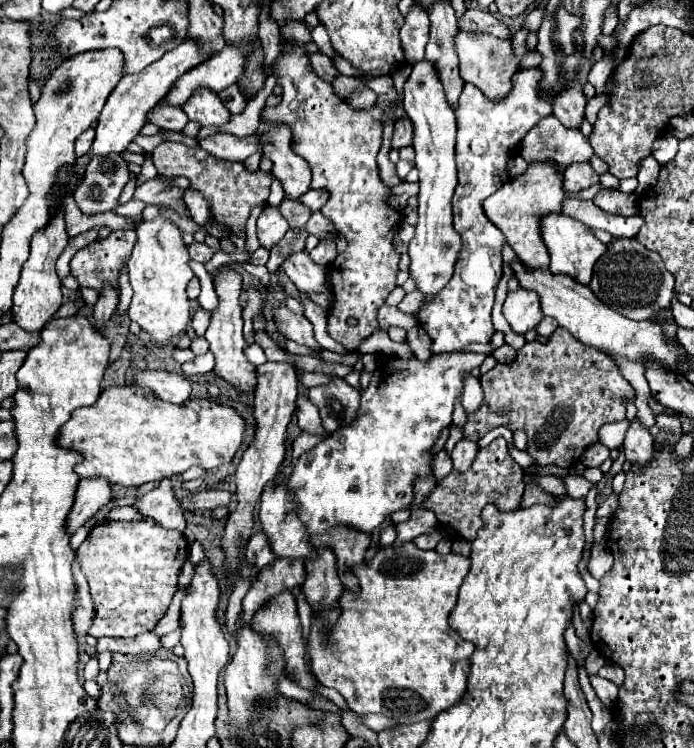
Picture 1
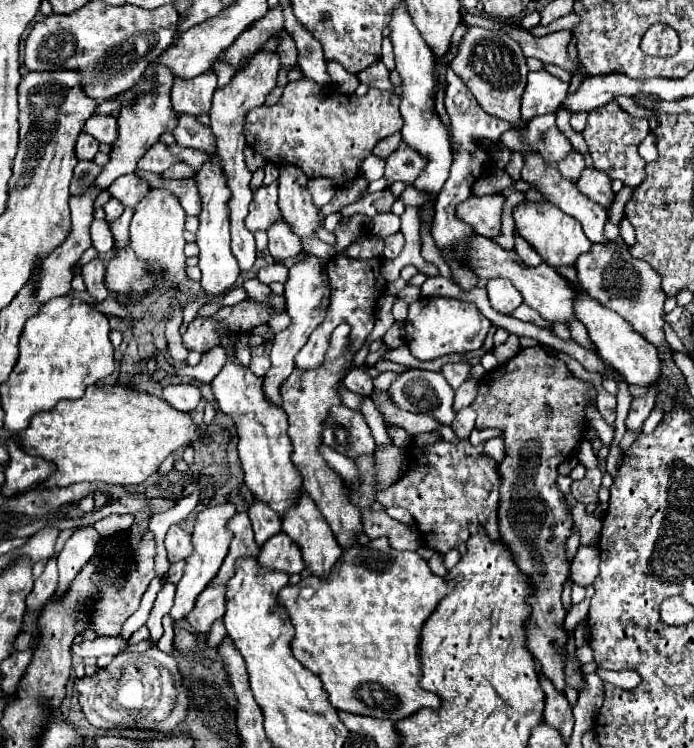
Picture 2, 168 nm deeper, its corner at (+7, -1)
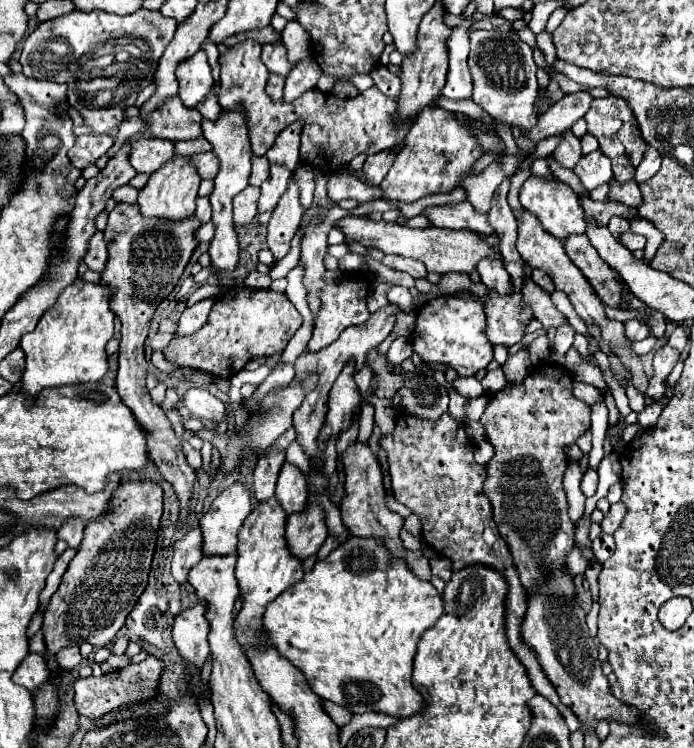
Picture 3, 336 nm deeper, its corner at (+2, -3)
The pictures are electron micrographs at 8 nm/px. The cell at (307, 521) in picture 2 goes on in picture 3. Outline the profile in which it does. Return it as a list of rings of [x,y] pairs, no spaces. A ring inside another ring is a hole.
[[[284,462],[284,466],[280,468],[278,482],[276,482],[276,496],[278,496],[280,504],[282,504],[282,508],[286,510],[286,514],[298,512],[306,504],[306,496],[308,496],[306,478],[290,462]]]

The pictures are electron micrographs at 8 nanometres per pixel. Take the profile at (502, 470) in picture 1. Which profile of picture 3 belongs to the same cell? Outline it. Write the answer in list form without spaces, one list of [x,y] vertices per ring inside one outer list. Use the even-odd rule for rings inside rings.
[[[398,410],[396,428],[392,434],[380,438],[380,446],[388,454],[392,490],[396,500],[408,506],[418,516],[422,524],[424,542],[430,548],[434,548],[438,554],[452,560],[452,572],[460,572],[466,566],[482,564],[494,568],[506,578],[508,594],[506,594],[504,624],[506,624],[508,644],[514,656],[526,668],[528,680],[536,688],[536,692],[546,696],[554,706],[558,706],[558,710],[562,710],[570,732],[578,730],[580,728],[578,718],[574,718],[570,708],[562,706],[554,686],[546,682],[546,676],[542,676],[540,672],[542,668],[538,668],[538,660],[534,660],[534,652],[530,652],[530,648],[522,644],[520,624],[526,612],[524,586],[518,578],[514,564],[510,562],[510,552],[506,548],[506,542],[502,540],[502,536],[498,536],[498,528],[492,520],[490,502],[482,492],[486,470],[484,466],[474,462],[474,448],[470,438],[466,436],[464,424],[452,418],[448,412],[440,416],[440,422],[434,422],[414,416],[406,410]]]

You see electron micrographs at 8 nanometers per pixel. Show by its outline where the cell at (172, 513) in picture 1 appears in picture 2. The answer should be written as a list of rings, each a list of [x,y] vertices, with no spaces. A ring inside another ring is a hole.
[[[171,524],[165,536],[165,548],[167,548],[167,558],[169,562],[185,560],[189,554],[193,554],[193,544],[191,544],[191,534],[183,532],[179,524]]]

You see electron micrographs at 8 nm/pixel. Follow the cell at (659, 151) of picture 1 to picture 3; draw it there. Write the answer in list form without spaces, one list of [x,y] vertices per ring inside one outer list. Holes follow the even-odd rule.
[[[648,146],[642,164],[636,168],[636,182],[638,182],[638,184],[640,184],[640,182],[646,182],[646,180],[652,178],[658,170],[660,170],[660,154],[658,154],[652,146]]]

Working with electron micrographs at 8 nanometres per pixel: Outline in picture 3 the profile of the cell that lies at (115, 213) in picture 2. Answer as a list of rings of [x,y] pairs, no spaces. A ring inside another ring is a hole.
[[[120,202],[110,212],[108,226],[104,230],[104,240],[108,246],[108,262],[102,272],[102,284],[110,284],[114,288],[112,310],[122,322],[122,338],[118,352],[118,374],[116,374],[116,390],[122,402],[132,410],[134,418],[148,432],[148,456],[156,464],[162,478],[174,488],[180,514],[178,522],[184,524],[190,516],[190,498],[194,490],[194,470],[188,466],[182,442],[176,438],[174,428],[160,406],[152,404],[150,394],[146,390],[146,358],[144,358],[144,342],[148,336],[148,326],[154,316],[158,304],[178,286],[180,276],[198,246],[196,230],[200,228],[200,220],[196,216],[188,216],[184,220],[164,220],[164,218],[148,218],[140,212],[138,204]]]

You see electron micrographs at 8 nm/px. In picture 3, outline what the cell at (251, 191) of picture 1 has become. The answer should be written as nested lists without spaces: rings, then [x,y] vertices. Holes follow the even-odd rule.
[[[140,138],[132,142],[128,160],[136,172],[152,174],[174,156],[174,144],[162,138]]]

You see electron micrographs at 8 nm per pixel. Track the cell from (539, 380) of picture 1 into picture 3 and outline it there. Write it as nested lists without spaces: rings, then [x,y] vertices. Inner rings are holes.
[[[544,362],[534,368],[522,384],[508,384],[504,390],[492,394],[480,422],[486,430],[486,438],[496,450],[486,464],[484,494],[492,504],[492,518],[508,544],[520,580],[530,588],[532,582],[542,582],[546,578],[550,566],[564,566],[566,554],[574,546],[574,522],[568,518],[562,476],[568,460],[566,446],[574,444],[590,428],[590,408],[586,402],[572,396],[572,378],[568,370],[554,362]]]

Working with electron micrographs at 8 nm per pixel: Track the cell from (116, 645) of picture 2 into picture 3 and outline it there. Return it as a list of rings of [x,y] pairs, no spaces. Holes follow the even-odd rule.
[[[70,646],[70,648],[62,648],[58,654],[56,654],[56,662],[62,670],[72,670],[76,666],[82,664],[82,656],[80,656],[80,650],[78,646]]]

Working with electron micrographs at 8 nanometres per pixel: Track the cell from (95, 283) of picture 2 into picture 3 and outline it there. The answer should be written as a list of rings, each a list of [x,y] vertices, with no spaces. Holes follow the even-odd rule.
[[[96,232],[90,238],[90,244],[88,244],[84,262],[88,264],[90,270],[102,272],[106,268],[106,256],[108,256],[108,252],[106,252],[106,244],[104,244],[104,234],[102,232]]]

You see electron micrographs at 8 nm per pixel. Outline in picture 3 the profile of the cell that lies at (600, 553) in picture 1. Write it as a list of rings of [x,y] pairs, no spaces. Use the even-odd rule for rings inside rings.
[[[582,516],[582,518],[576,522],[576,542],[578,542],[582,554],[590,560],[590,558],[592,558],[592,552],[586,548],[586,546],[590,544],[590,540],[588,540],[588,530],[590,530],[590,518]]]

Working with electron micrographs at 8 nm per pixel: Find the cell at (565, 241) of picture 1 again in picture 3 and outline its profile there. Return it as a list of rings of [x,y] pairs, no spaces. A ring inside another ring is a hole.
[[[530,176],[522,190],[520,190],[520,204],[532,212],[534,216],[538,216],[538,220],[542,222],[542,226],[546,228],[546,232],[550,232],[552,236],[556,236],[558,240],[566,240],[568,234],[582,234],[586,232],[586,220],[584,220],[584,210],[580,206],[578,194],[562,180],[546,180],[546,178],[536,178]]]

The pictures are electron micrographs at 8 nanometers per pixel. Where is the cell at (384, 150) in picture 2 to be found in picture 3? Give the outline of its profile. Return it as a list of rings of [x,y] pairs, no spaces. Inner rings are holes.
[[[378,152],[366,158],[364,166],[362,166],[362,182],[364,184],[372,184],[372,186],[380,186],[380,182],[384,180],[384,176],[388,174],[390,166],[394,162],[394,154],[392,152]]]

